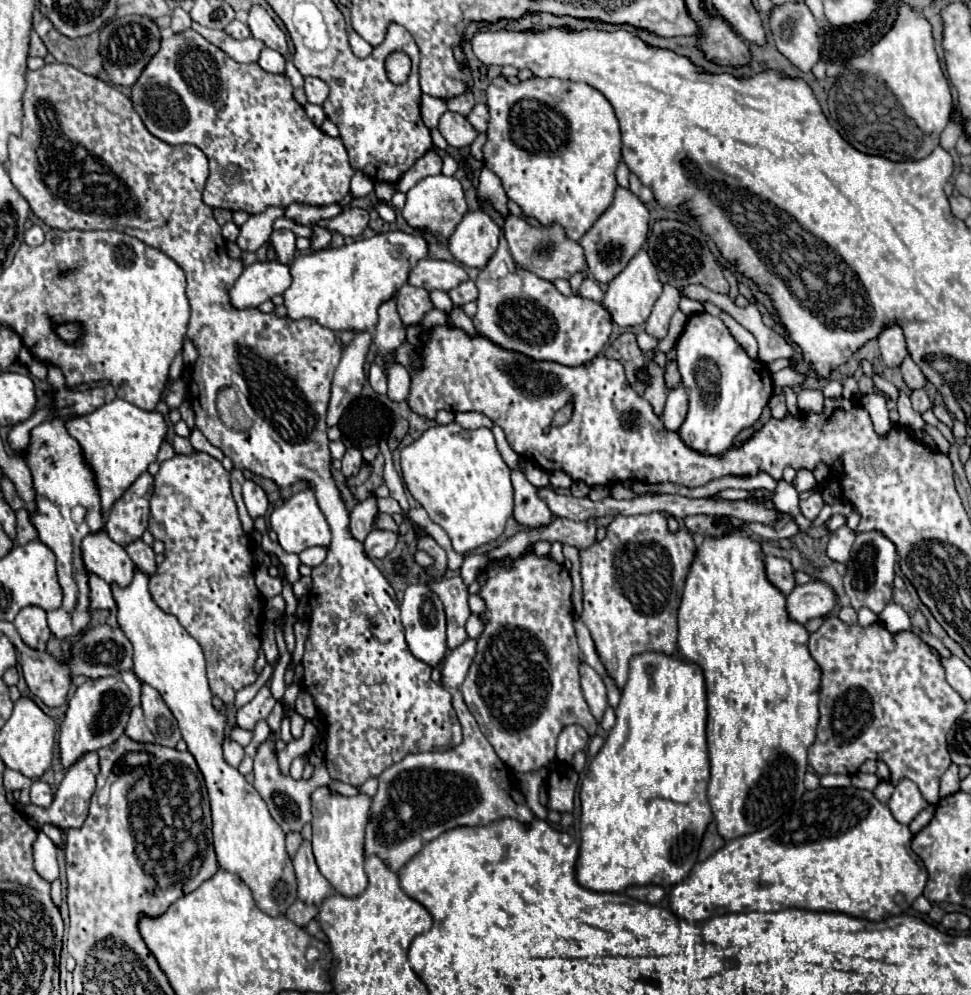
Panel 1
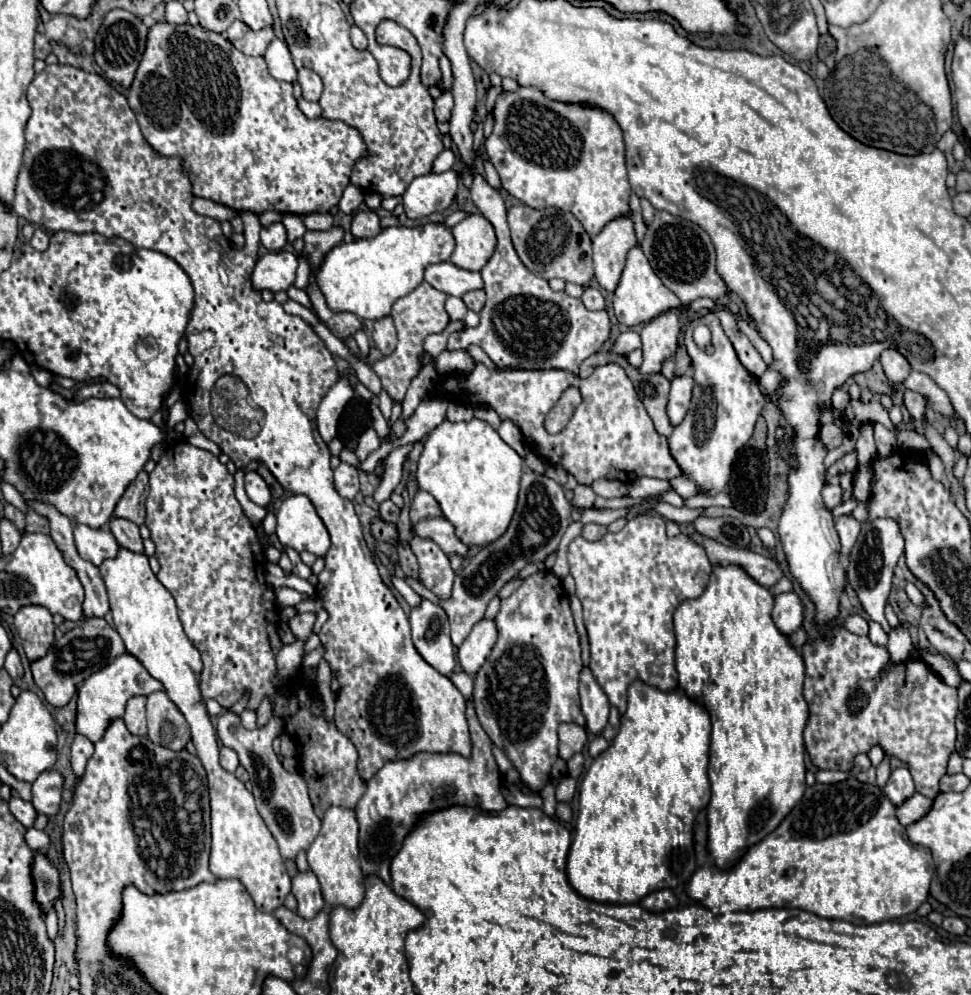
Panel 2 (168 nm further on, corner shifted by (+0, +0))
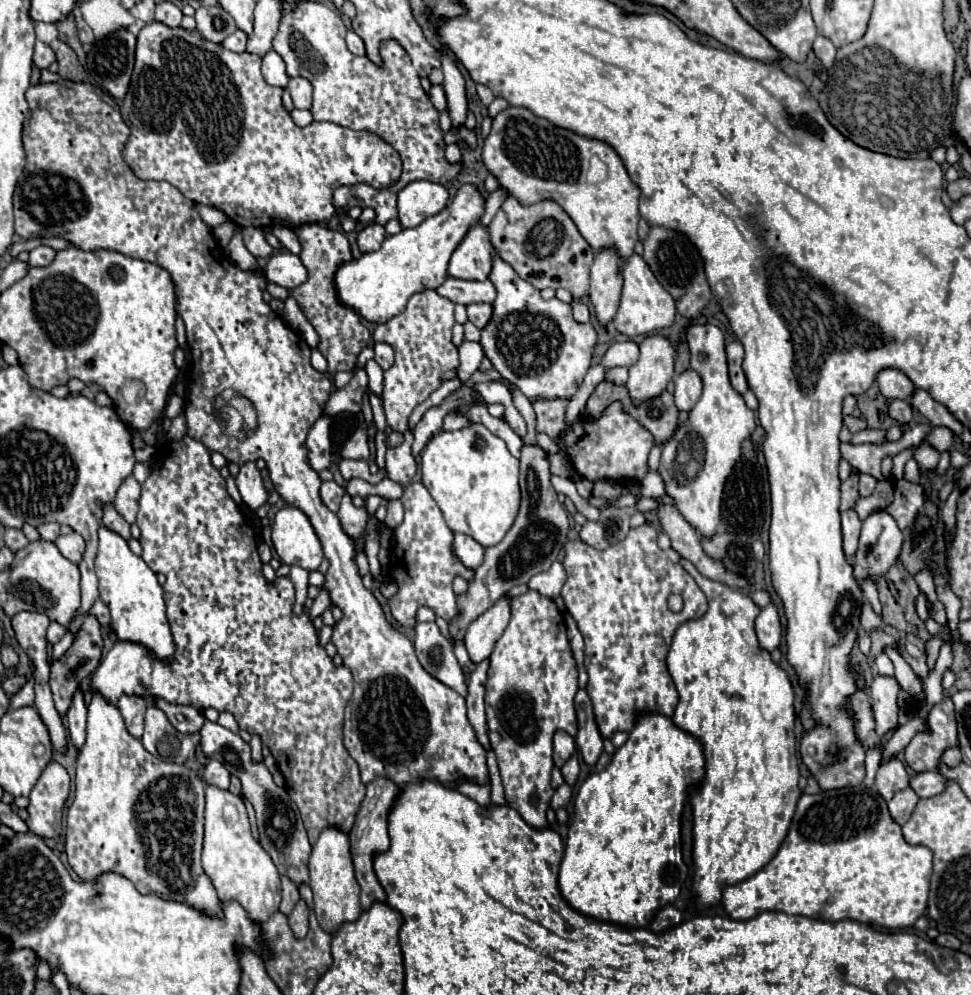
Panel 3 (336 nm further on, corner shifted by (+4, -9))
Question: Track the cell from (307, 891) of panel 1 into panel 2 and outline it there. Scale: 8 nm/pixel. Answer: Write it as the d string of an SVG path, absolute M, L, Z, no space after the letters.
M299 872L293 878L293 894L299 902L297 914L305 920L311 920L319 910L325 908L325 900L321 896L319 880L313 872Z

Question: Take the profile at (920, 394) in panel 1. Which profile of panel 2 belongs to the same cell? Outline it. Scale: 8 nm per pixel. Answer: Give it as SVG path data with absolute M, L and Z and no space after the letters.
M905 390L903 404L905 404L905 408L909 410L909 414L911 414L911 418L913 418L913 420L923 418L927 402L925 402L925 398L923 398L921 394L917 394L917 392L913 392L913 390Z

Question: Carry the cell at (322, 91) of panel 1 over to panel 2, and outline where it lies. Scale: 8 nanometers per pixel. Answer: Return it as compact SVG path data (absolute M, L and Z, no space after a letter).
M301 68L297 82L299 82L301 90L303 90L303 98L305 100L311 100L311 102L319 100L321 92L323 92L323 82L315 72L311 72L307 68Z

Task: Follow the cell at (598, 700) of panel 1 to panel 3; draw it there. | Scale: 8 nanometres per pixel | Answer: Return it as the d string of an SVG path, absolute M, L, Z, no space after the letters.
M583 687L575 695L575 709L577 709L577 721L579 721L579 731L575 735L575 743L577 743L579 751L583 753L585 763L593 765L603 751L603 737L595 723L591 699Z

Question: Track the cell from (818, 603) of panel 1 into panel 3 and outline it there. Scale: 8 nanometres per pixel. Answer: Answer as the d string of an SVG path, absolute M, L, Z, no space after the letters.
M769 603L765 609L761 609L759 617L755 619L755 631L759 637L759 645L767 651L773 651L781 645L783 629L781 629L781 617L773 603Z

